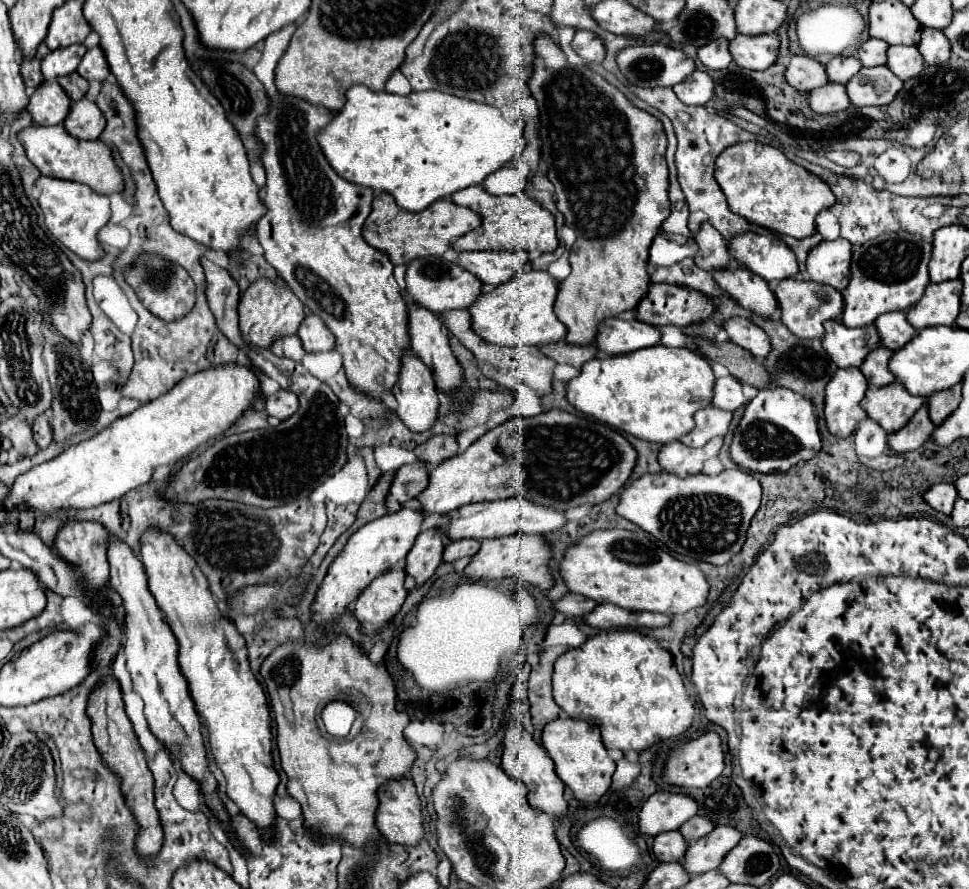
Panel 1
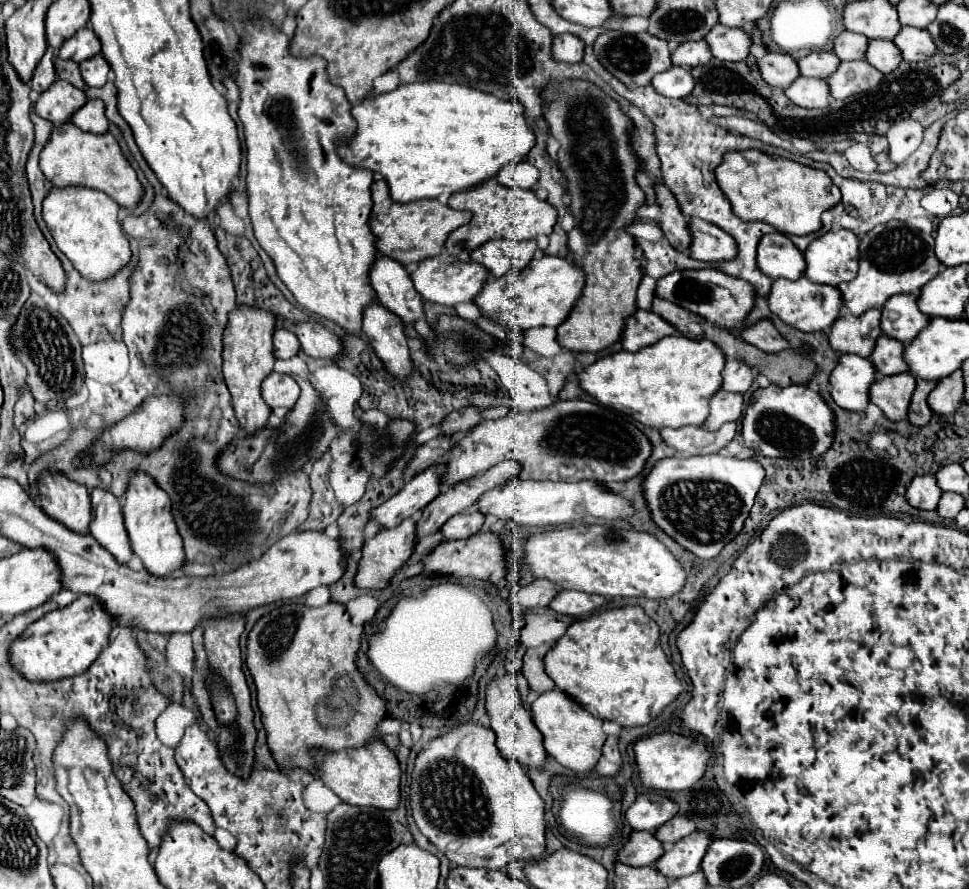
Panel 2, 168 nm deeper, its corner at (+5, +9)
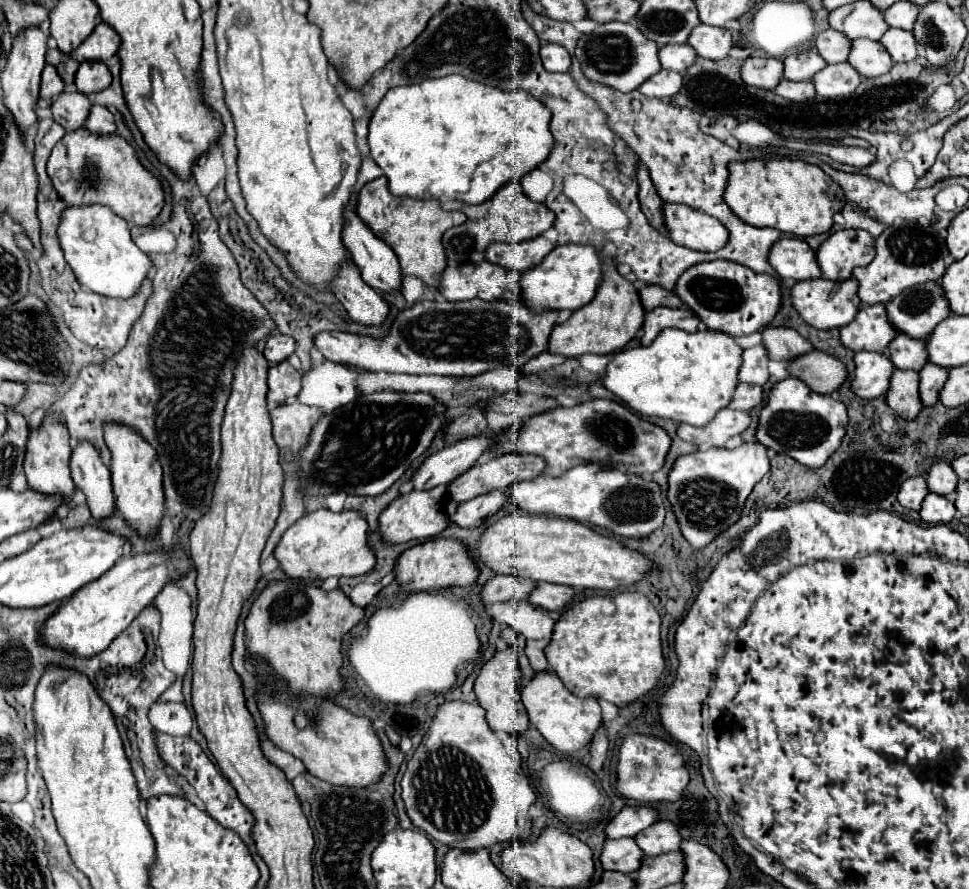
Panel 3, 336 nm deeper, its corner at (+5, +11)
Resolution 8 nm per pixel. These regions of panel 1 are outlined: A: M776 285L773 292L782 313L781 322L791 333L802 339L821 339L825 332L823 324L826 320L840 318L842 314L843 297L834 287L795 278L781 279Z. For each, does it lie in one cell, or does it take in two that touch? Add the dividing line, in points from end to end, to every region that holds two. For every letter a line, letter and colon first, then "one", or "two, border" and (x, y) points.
A: one

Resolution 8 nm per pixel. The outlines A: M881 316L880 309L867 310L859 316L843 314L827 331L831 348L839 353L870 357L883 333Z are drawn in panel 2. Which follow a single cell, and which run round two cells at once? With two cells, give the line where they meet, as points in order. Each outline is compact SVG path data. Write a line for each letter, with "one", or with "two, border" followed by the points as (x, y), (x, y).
A: one

